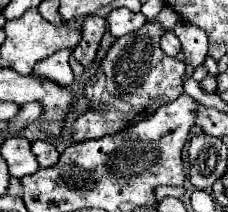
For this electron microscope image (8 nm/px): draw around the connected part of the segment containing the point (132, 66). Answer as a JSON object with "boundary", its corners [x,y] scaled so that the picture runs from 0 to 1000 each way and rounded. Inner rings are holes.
{"boundary":[[[693,94],[640,104],[623,132],[535,170],[482,226],[447,330],[474,330],[474,387],[456,340],[421,349],[421,377],[377,406],[377,462],[395,472],[395,528],[351,547],[325,585],[325,660],[368,670],[509,632],[649,547],[702,500],[772,472],[798,425],[798,349],[816,302],[781,274],[746,274],[702,226],[702,170],[719,123]]]}

